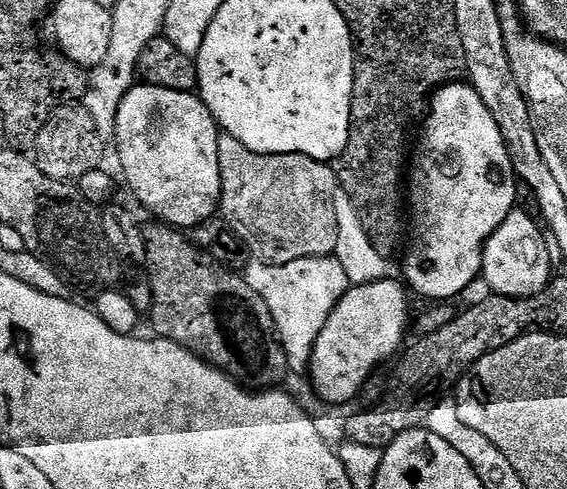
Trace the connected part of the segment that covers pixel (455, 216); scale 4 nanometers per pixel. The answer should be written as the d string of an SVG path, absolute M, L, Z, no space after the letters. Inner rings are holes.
M459 80L450 82L447 86L439 86L428 103L425 122L426 127L423 128L422 139L418 142L418 151L415 154L413 151L412 165L408 170L408 218L409 221L410 218L414 221L414 239L411 240L410 247L406 250L406 259L402 262L402 270L406 273L406 278L404 277L405 285L413 293L415 290L422 298L434 298L430 300L454 300L450 298L464 293L474 281L476 283L479 281L482 273L482 247L490 239L492 232L496 232L496 228L500 228L500 224L515 210L517 202L514 201L518 198L520 183L514 173L514 165L510 159L504 136L500 132L496 120L492 120L492 112L488 112L488 108L484 108L484 100L480 100L480 96L475 92L469 81Z

